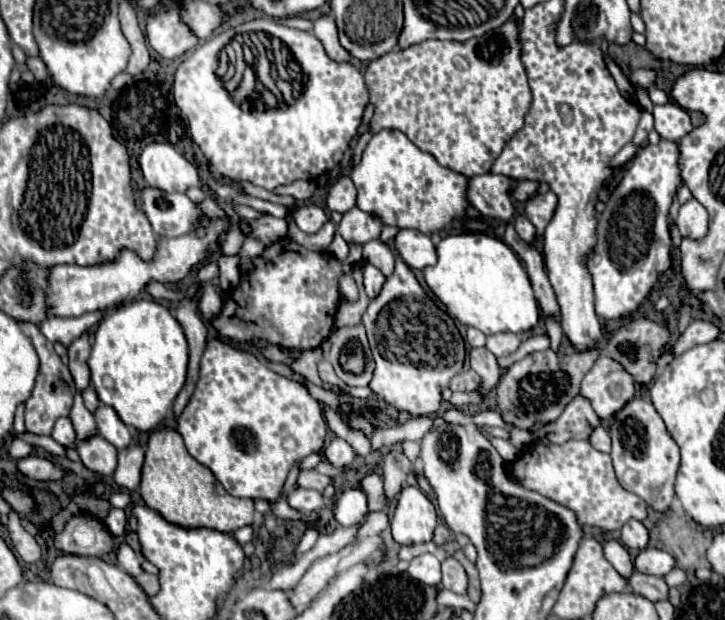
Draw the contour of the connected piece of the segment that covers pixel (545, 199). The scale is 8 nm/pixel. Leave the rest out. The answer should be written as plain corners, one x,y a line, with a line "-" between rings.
553,192
535,194
533,198
529,198
529,202
525,206
525,214
537,228
537,236
541,236
545,232
549,220
553,218
555,208
557,208
557,196

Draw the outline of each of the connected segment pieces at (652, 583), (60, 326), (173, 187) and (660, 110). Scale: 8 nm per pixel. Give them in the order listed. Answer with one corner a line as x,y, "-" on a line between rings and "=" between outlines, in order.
633,572
631,588
633,588
635,594
649,598
653,604
659,602
659,600
669,600
669,586
665,584
663,578
657,578
657,576
=
97,310
91,314
83,314
81,318
47,318
39,330
45,334
51,342
61,342
65,348
71,346
73,340
77,340
81,334
93,330
101,320
105,312
=
168,141
145,146
138,162
147,184
159,190
185,192
189,186
199,186
199,170
=
675,102
655,106
653,118
655,118
655,130
659,132
659,136
667,138
667,140
673,140
673,142
679,142
693,128
687,110
683,110

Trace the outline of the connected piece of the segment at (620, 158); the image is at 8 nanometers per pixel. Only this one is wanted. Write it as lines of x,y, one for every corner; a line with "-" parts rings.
632,142
626,144
614,157
613,161
609,163
609,166
613,169
617,169
630,161
637,152
637,146

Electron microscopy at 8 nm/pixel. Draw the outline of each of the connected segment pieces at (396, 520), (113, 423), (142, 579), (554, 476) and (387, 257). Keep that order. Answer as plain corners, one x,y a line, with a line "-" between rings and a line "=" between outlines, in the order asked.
403,488
397,498
397,508
391,518
393,540
401,546
413,546
433,540
437,512
429,498
417,488
=
99,406
95,412
99,434
111,442
117,450
125,450
131,444
131,432
129,428
119,420
117,412
111,406
=
143,572
143,574
139,574
135,580
137,580
137,584
139,584
149,596
153,596
153,594
157,594
157,592
161,590
161,586
159,586
159,578
153,576
153,574
=
569,440
559,446
527,446
511,466
513,478
529,490
535,490
553,502
573,510
583,526
597,526
615,532
627,520
645,520
647,504
637,494
625,490
613,472
611,456
599,452
589,440
=
371,240
363,246
363,258
365,262
377,266
385,276
393,274
393,266
395,266
395,256
393,250
389,248
389,244
381,242
381,240

